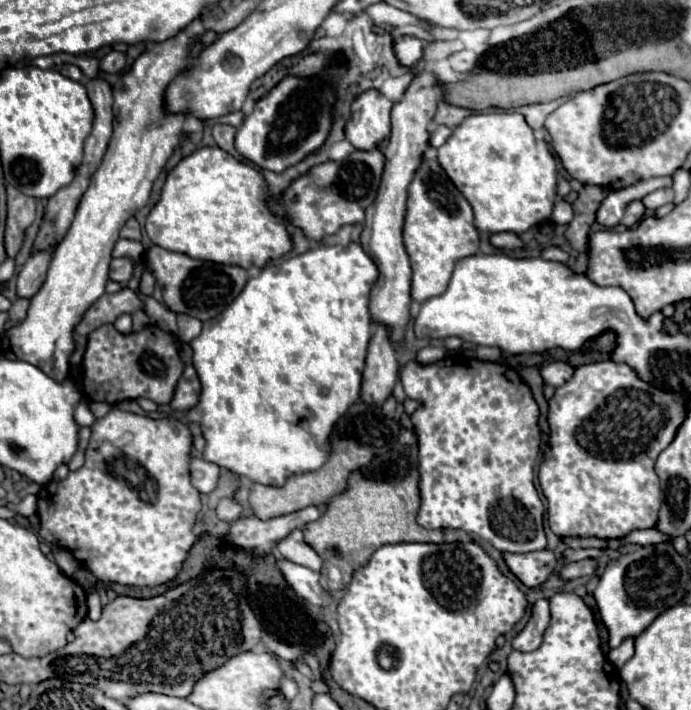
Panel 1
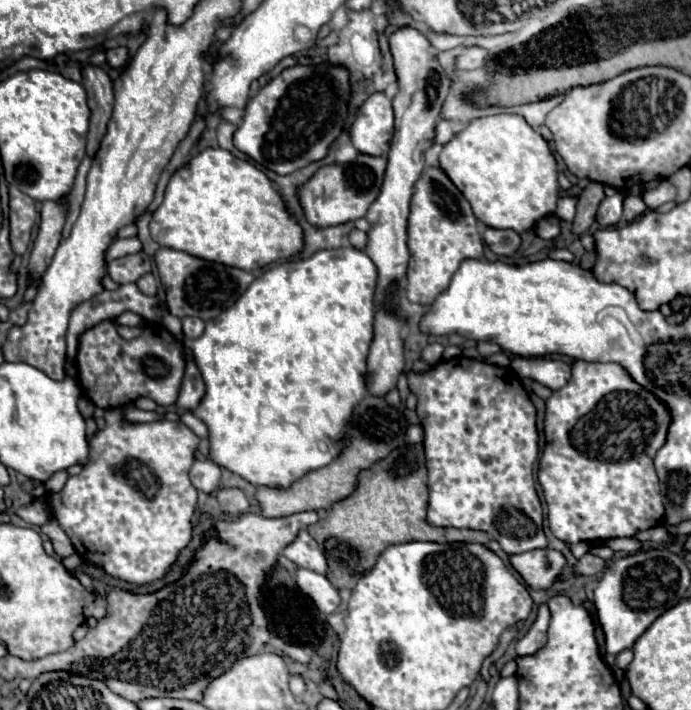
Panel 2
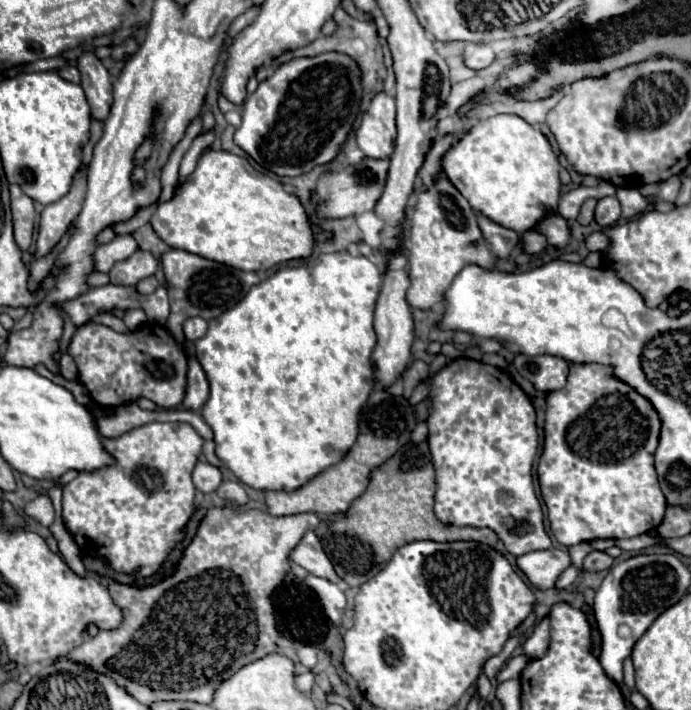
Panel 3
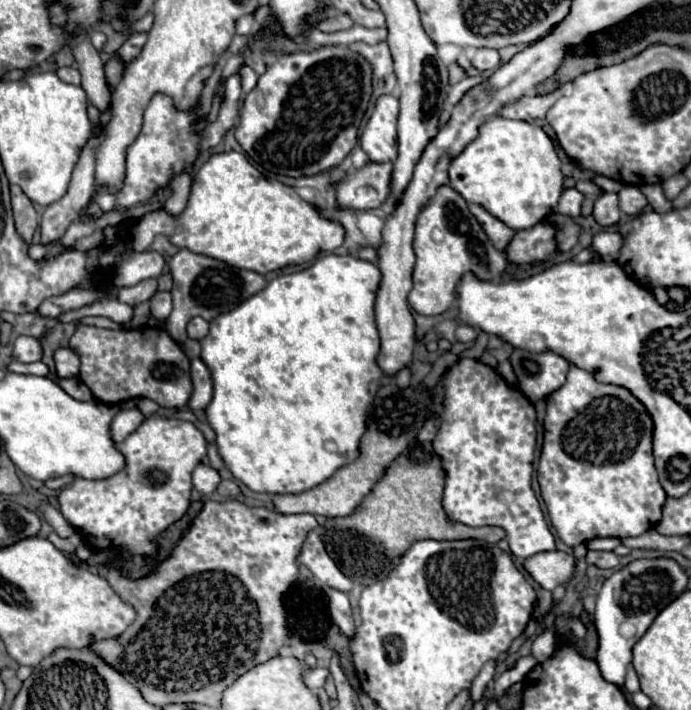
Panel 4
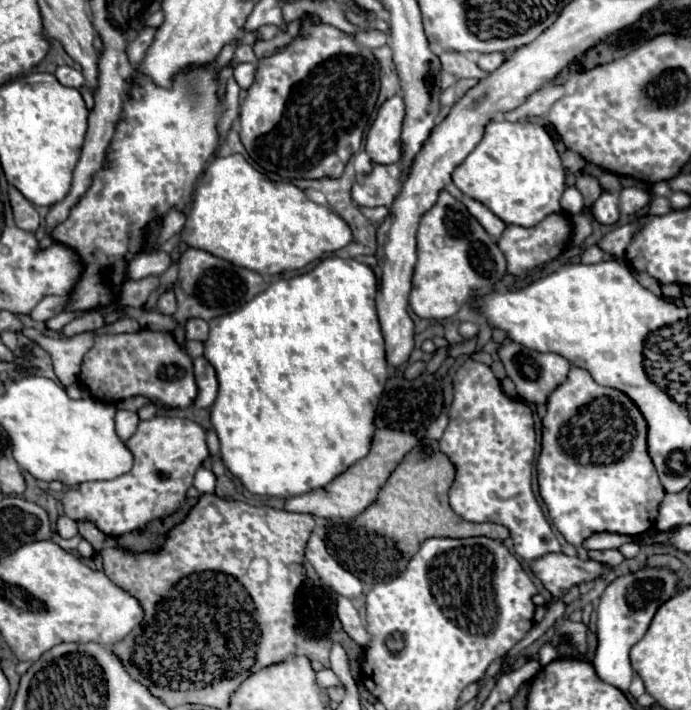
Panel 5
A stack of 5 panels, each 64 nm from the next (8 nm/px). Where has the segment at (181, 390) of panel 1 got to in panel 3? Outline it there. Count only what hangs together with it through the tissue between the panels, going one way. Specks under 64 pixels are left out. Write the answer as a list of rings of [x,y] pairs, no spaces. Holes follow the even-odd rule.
[[[190,358],[188,386],[186,386],[186,396],[182,400],[182,406],[186,410],[200,410],[202,404],[206,404],[208,396],[210,396],[210,384],[206,380],[206,374],[202,372],[202,366],[198,364],[198,360]]]

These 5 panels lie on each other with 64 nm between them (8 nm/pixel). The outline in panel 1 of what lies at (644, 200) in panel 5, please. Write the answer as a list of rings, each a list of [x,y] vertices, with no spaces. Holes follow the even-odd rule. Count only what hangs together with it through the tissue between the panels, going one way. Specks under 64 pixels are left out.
[[[640,200],[630,202],[630,204],[626,206],[626,212],[624,212],[622,224],[624,224],[624,226],[628,226],[628,228],[630,228],[630,226],[634,226],[634,224],[638,224],[638,222],[642,220],[644,212],[646,212],[646,208],[644,208],[644,204],[642,204]]]

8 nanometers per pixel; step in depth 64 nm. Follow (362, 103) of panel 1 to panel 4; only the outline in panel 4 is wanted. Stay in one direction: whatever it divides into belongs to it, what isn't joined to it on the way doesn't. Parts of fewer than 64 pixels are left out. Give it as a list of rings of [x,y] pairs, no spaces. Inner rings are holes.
[[[382,96],[376,102],[374,114],[370,116],[362,136],[360,146],[372,162],[394,162],[398,156],[398,98]]]

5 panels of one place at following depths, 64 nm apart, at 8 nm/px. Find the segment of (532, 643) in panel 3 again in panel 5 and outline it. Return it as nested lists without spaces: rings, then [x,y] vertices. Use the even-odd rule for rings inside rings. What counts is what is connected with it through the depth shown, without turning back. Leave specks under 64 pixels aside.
[[[546,644],[546,646],[542,646],[542,648],[540,648],[540,656],[538,656],[540,666],[546,666],[546,664],[554,662],[556,658],[558,658],[558,652],[556,652],[556,648],[554,648],[552,644]]]

